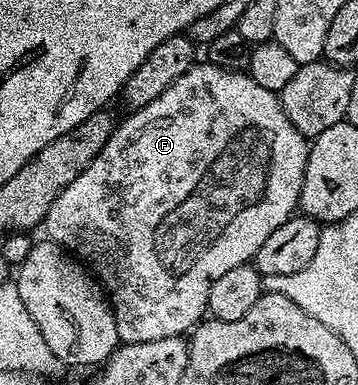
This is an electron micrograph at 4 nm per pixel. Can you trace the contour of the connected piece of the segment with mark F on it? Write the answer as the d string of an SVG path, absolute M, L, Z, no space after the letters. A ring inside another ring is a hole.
M197 62L193 64L178 82L166 86L154 102L135 109L124 121L117 123L112 129L106 146L54 198L54 206L46 214L42 225L47 239L62 245L65 250L79 258L90 269L92 276L103 285L107 298L112 306L114 318L117 320L117 338L120 344L137 344L138 342L154 342L158 338L170 338L171 336L184 336L191 333L197 324L205 319L210 298L210 286L226 270L234 270L234 266L242 266L249 263L255 257L258 246L282 226L297 211L300 203L300 191L306 174L306 162L308 161L309 141L286 118L283 106L280 105L280 97L270 90L262 90L258 82L247 71L228 71L209 62Z

